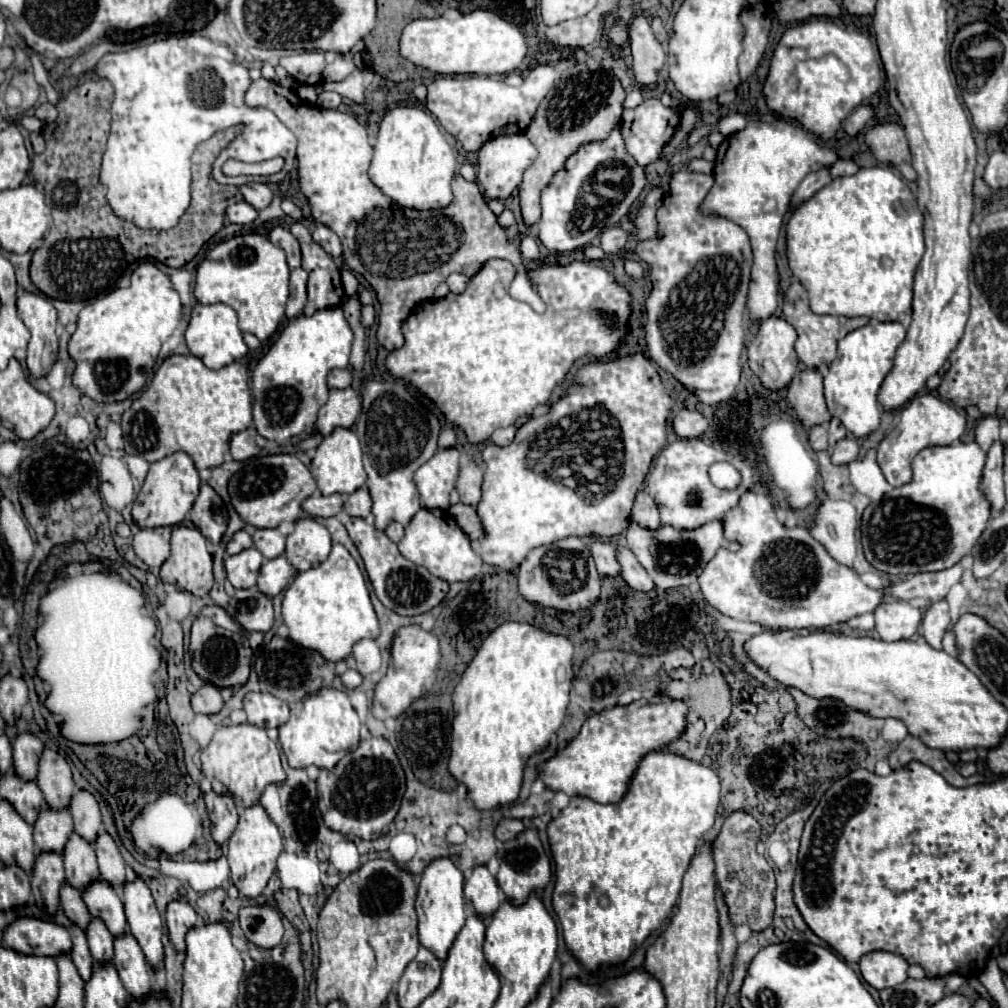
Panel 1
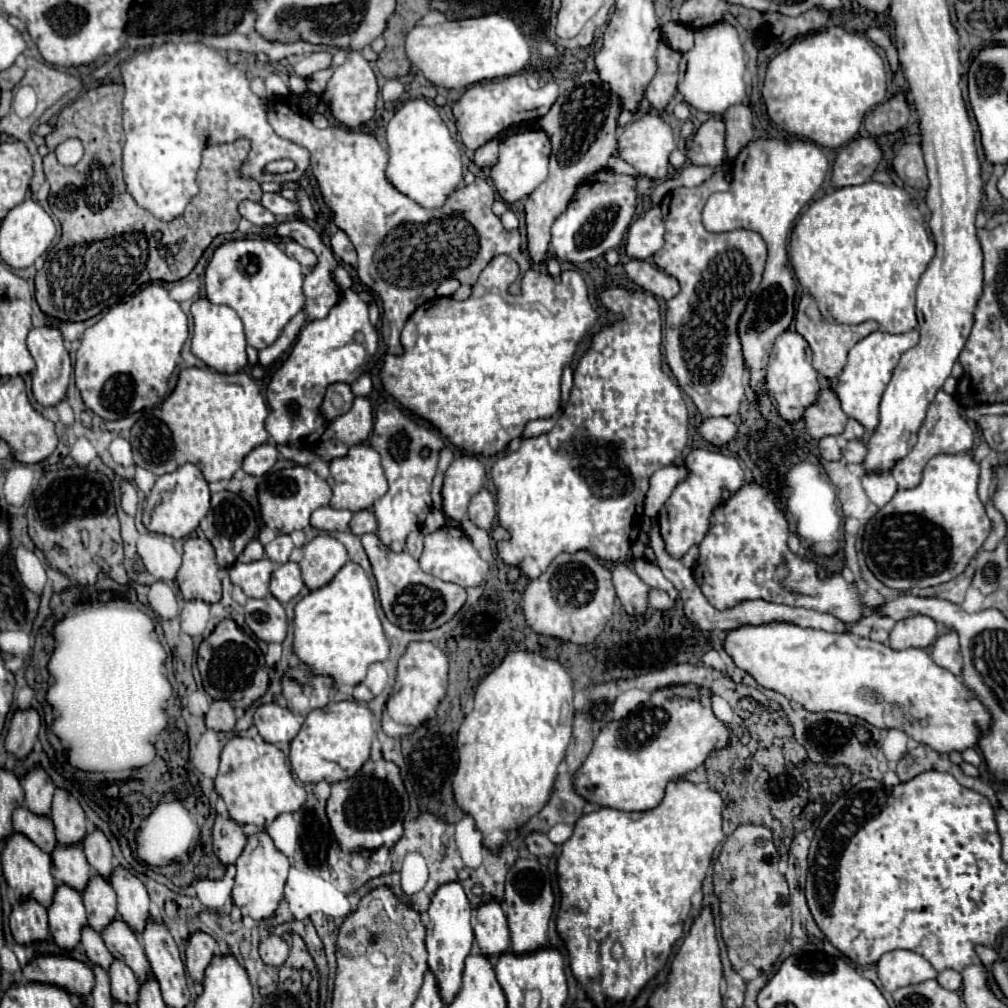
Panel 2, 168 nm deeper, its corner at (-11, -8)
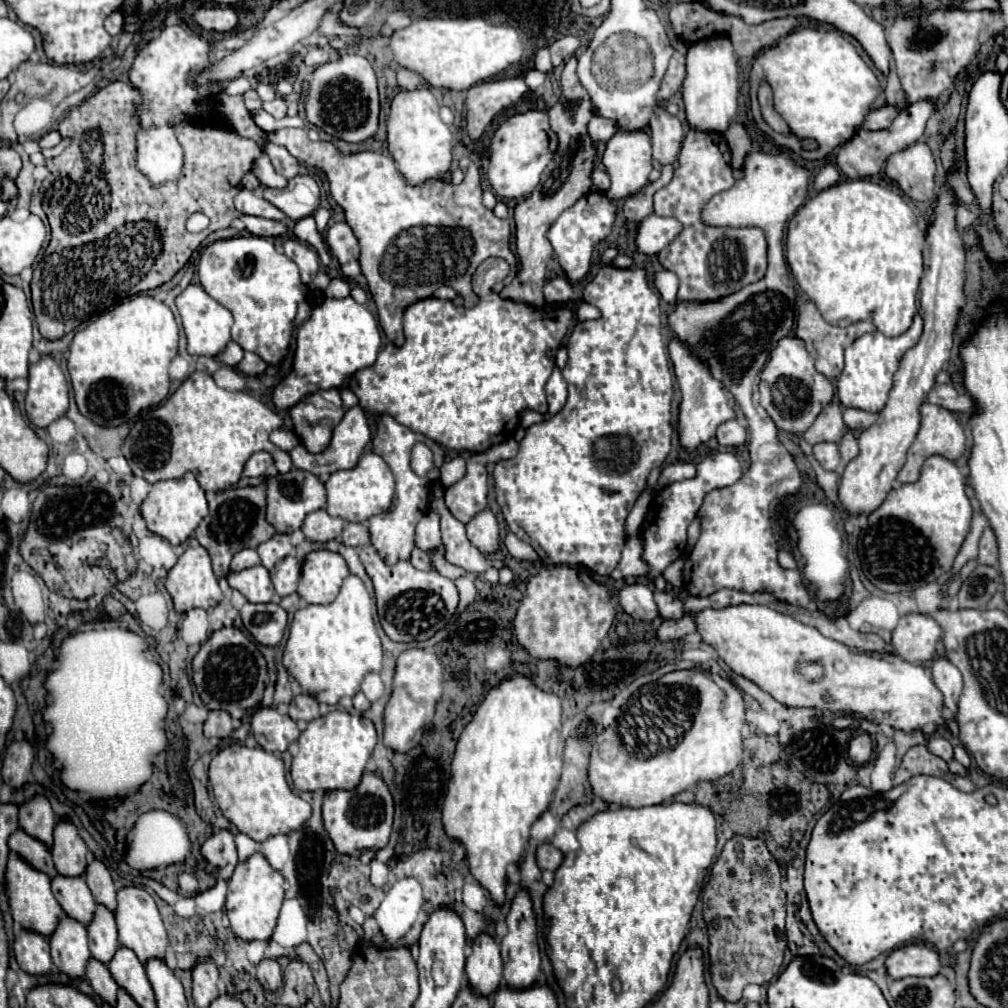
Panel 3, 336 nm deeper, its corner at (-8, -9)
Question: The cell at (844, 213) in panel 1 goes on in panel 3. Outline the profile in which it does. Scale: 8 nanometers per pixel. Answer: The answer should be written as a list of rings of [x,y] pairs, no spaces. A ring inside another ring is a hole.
[[[859,179],[839,181],[811,197],[789,221],[787,263],[803,293],[817,305],[821,317],[837,327],[871,321],[883,335],[897,337],[911,327],[917,313],[917,289],[923,275],[925,235],[917,227],[915,213],[891,187]]]

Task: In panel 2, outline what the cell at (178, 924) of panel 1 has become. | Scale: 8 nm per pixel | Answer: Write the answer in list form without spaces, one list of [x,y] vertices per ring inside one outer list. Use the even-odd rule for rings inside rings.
[[[196,932],[190,936],[186,944],[186,970],[196,984],[204,982],[204,970],[212,962],[216,948],[216,940],[204,932]]]

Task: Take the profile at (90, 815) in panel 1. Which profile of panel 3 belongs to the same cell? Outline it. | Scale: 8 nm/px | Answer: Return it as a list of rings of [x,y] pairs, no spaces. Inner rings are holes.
[[[93,859],[93,861],[89,861],[83,877],[85,877],[95,901],[103,903],[107,909],[115,911],[115,905],[117,905],[115,891],[117,889],[115,889],[111,875],[109,875],[109,869],[99,859]]]

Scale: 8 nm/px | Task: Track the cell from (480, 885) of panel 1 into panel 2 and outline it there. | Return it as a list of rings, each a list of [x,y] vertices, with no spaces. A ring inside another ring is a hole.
[[[494,900],[484,902],[476,910],[476,918],[478,924],[474,928],[474,936],[478,952],[486,958],[494,958],[500,956],[500,952],[506,952],[510,948],[510,930],[500,904]]]

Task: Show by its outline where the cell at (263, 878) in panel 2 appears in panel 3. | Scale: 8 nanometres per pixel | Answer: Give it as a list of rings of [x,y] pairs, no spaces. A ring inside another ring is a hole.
[[[255,851],[247,861],[235,867],[227,891],[227,915],[229,915],[231,929],[237,937],[245,941],[271,937],[285,895],[283,883],[285,883],[283,873],[273,869],[261,851]]]

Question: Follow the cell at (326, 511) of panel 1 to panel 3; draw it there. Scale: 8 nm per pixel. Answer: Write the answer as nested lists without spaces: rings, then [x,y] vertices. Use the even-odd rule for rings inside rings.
[[[317,509],[305,517],[301,531],[309,541],[325,543],[325,541],[337,539],[343,531],[343,525],[345,521],[341,517],[331,517],[325,509]]]

